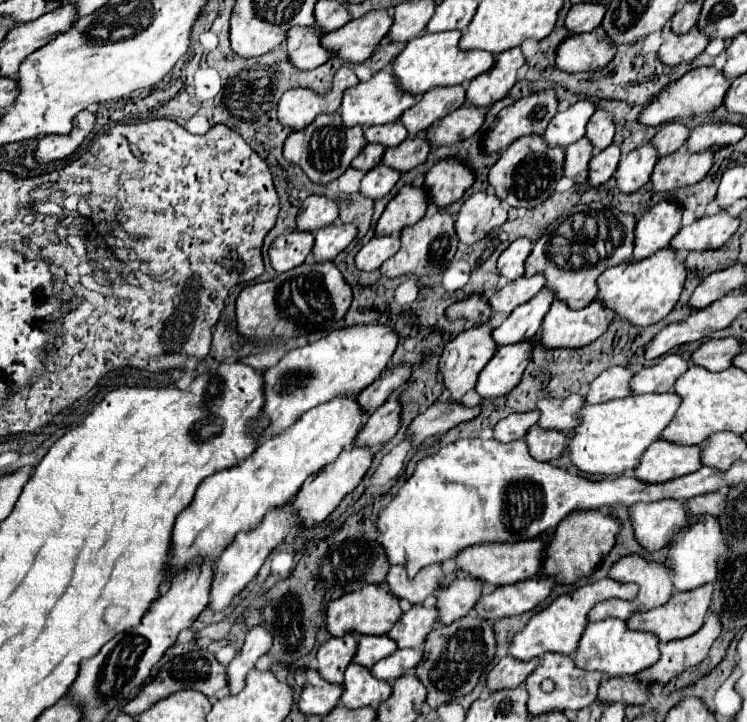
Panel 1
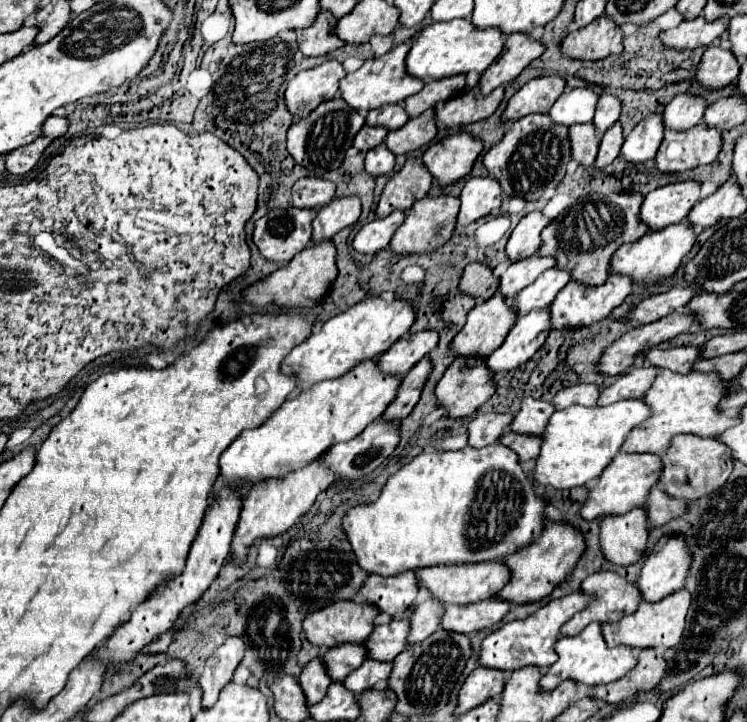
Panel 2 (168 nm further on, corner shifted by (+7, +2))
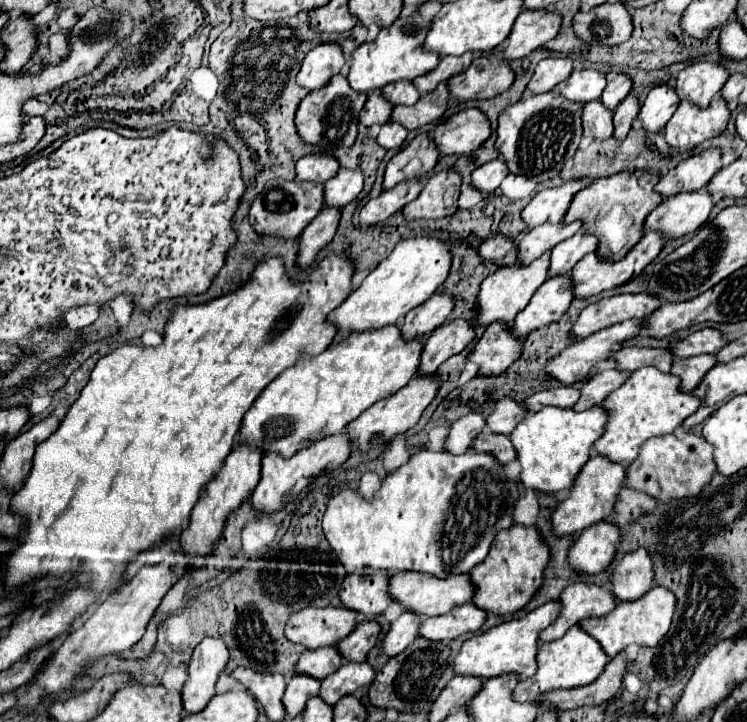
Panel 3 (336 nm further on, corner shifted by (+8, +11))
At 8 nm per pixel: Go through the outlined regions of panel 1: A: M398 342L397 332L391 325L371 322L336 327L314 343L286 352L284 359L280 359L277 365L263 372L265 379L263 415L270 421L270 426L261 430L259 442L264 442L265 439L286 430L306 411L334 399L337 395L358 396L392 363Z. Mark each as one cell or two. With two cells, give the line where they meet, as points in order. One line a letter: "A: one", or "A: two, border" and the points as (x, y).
A: one

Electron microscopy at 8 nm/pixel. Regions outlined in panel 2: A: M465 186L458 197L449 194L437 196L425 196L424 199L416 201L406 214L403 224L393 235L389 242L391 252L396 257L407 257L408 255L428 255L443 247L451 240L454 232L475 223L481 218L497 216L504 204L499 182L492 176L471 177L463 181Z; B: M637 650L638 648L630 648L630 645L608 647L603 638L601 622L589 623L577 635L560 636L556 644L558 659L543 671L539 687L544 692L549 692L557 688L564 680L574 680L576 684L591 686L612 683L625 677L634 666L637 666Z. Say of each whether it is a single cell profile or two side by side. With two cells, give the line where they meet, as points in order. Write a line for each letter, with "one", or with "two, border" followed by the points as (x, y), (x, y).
A: two, border (459, 198), (459, 210), (455, 219), (456, 228)
B: one

